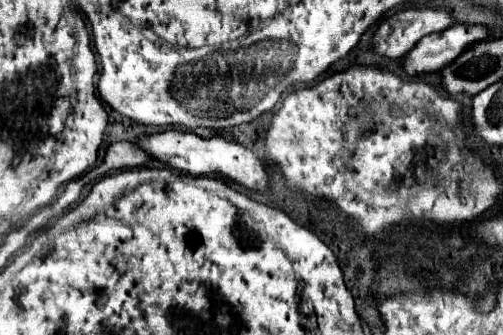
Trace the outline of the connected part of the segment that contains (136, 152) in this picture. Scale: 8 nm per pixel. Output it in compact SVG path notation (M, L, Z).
M118 141L118 143L112 143L112 145L106 149L102 163L98 163L98 165L92 167L90 171L86 171L80 179L76 179L74 185L78 185L78 187L80 187L80 193L82 193L82 189L84 189L86 185L98 181L98 179L104 177L106 173L142 167L146 161L148 161L148 155L146 155L142 149L138 149L134 143L130 143L130 141Z

